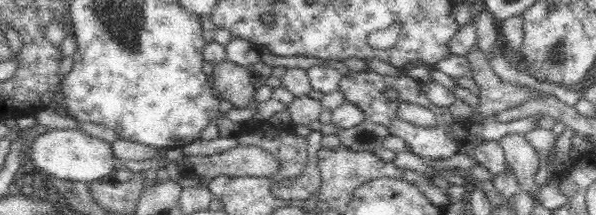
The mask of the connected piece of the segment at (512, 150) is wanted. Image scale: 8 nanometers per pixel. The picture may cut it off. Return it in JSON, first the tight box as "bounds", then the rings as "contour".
{"bounds":[499,133,540,199],"contour":[[[523,133],[507,134],[499,139],[499,144],[503,148],[506,162],[511,164],[515,172],[519,191],[534,199],[540,191],[537,183],[539,158],[535,148],[529,144]]]}

